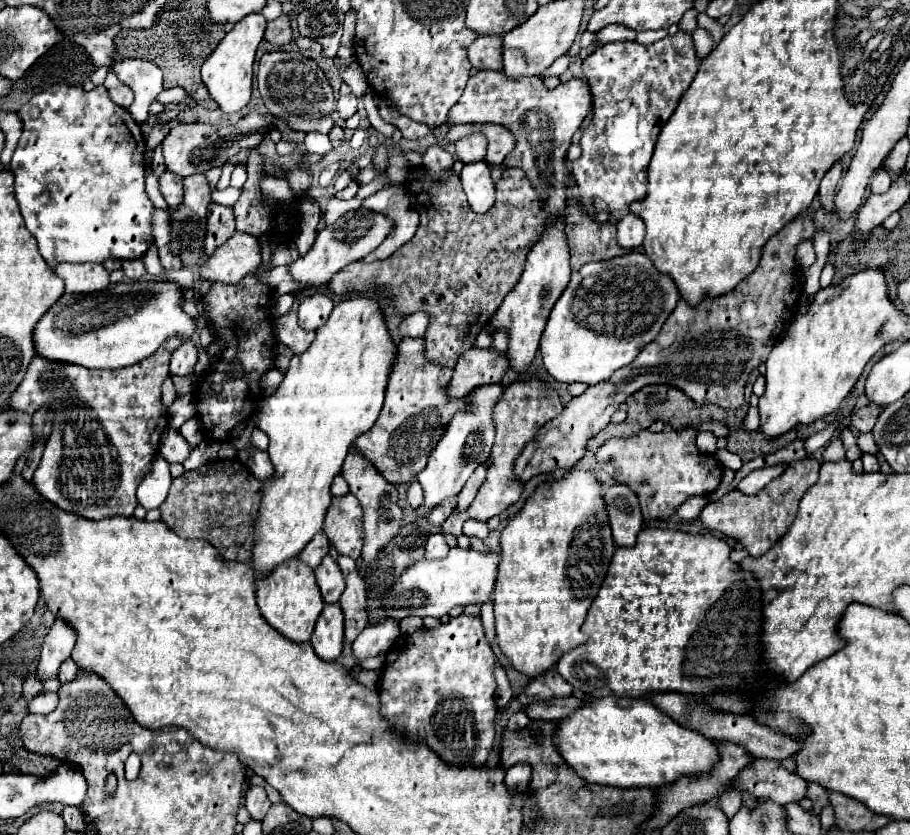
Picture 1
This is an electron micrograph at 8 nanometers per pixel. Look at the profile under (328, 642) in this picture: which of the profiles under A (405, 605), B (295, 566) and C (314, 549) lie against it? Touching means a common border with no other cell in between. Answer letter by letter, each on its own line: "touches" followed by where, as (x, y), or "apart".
A: apart
B: touches (316, 621)
C: apart

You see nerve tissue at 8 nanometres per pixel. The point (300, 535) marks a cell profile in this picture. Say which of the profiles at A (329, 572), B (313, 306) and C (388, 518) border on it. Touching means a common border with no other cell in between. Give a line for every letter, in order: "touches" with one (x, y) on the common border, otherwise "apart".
A: apart
B: touches (329, 316)
C: touches (344, 460)

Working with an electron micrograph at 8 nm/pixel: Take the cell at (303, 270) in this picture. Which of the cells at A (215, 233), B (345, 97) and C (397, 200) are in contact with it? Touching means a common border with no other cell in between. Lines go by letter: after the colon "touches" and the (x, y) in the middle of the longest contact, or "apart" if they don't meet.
A: apart
B: apart
C: touches (387, 235)

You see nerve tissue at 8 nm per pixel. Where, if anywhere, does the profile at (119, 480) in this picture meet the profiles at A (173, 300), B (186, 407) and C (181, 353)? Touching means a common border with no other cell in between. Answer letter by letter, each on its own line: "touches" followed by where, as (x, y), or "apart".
A: touches (107, 369)
B: touches (167, 417)
C: touches (170, 357)

